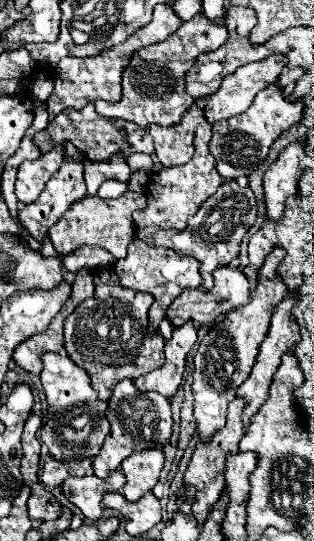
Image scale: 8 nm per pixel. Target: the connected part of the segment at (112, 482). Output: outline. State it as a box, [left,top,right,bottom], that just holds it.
[62,470,126,520]

